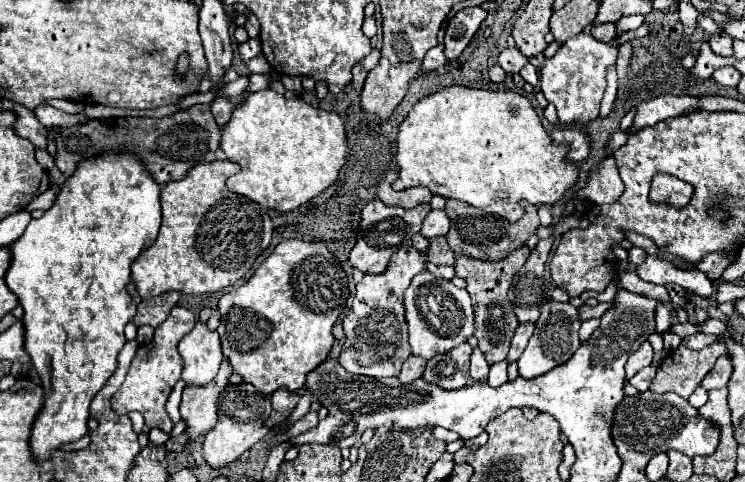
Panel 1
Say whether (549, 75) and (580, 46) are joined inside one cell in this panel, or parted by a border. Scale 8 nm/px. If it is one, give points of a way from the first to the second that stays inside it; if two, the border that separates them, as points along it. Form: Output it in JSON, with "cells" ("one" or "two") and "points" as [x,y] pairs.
{"cells":"one","points":[[562,60]]}

